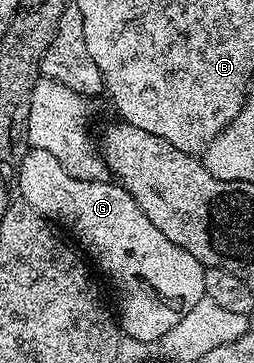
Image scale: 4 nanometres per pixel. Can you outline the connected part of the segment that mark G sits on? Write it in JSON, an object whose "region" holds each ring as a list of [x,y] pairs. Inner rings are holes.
{"region":[[[30,148],[24,154],[24,162],[20,162],[18,167],[16,192],[45,220],[53,222],[59,229],[67,228],[78,239],[77,247],[91,261],[94,259],[98,263],[99,270],[110,279],[111,286],[118,291],[116,319],[125,335],[136,338],[141,344],[153,345],[161,341],[164,334],[168,334],[168,330],[172,330],[172,326],[176,326],[176,322],[180,322],[180,318],[188,314],[188,310],[201,305],[206,295],[204,290],[206,268],[199,260],[192,258],[188,250],[176,246],[176,242],[168,242],[168,238],[164,238],[164,234],[160,234],[160,230],[152,226],[148,214],[140,210],[136,198],[132,198],[132,194],[128,194],[128,190],[124,190],[121,184],[111,182],[109,179],[72,178],[72,174],[68,174],[68,170],[60,166],[60,161],[53,154],[48,154],[48,150]]]}

